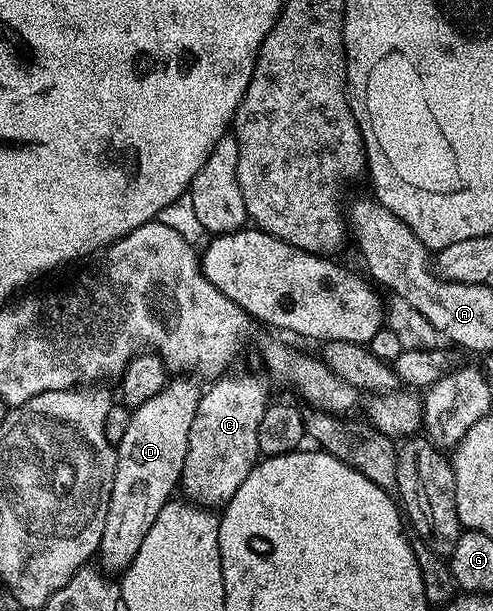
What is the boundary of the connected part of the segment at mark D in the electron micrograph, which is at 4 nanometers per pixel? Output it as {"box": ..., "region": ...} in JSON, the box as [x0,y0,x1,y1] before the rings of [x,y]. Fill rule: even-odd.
{"box":[97,376,200,572],"region":[[[178,376],[174,383],[165,385],[158,394],[152,396],[151,399],[148,399],[146,403],[142,404],[139,407],[136,407],[132,410],[130,414],[130,423],[128,428],[124,431],[121,431],[120,437],[122,439],[118,442],[118,459],[114,462],[114,475],[109,475],[108,478],[108,493],[104,498],[104,513],[102,516],[102,521],[100,523],[101,536],[98,544],[97,557],[100,559],[102,557],[101,569],[106,572],[114,572],[110,570],[118,570],[117,572],[125,571],[126,567],[133,562],[134,557],[137,554],[140,554],[140,544],[144,544],[144,536],[148,536],[148,528],[152,528],[152,524],[156,524],[156,516],[160,516],[160,512],[167,504],[168,499],[171,497],[170,492],[175,490],[176,485],[180,480],[180,467],[183,464],[184,456],[187,452],[188,444],[188,432],[192,428],[192,420],[196,416],[196,408],[198,407],[198,400],[200,397],[200,390],[197,390],[190,382],[185,382],[185,377]]]}

